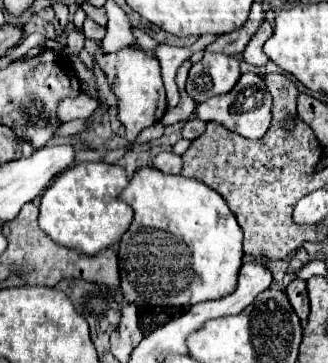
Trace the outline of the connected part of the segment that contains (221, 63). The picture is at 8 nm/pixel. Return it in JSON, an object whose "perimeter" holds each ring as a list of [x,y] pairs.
{"perimeter":[[[204,52],[204,58],[192,64],[188,80],[186,80],[186,94],[198,104],[212,96],[226,94],[234,88],[240,78],[240,66],[234,56]]]}

